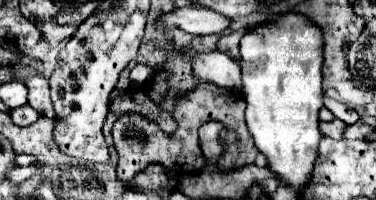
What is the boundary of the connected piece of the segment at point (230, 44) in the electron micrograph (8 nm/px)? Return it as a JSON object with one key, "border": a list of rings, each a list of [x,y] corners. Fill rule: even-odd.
{"border":[[[241,29],[241,31],[233,31],[231,35],[221,35],[219,41],[217,41],[217,49],[233,59],[237,59],[237,45],[239,45],[239,39],[245,35],[247,31]]]}

